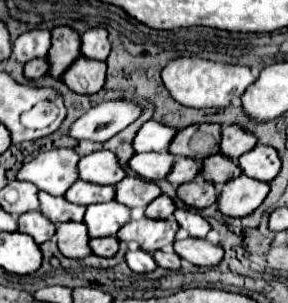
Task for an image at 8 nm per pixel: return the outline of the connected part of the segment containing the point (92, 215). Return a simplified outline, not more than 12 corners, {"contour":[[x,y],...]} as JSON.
{"contour":[[118,202],[92,204],[84,212],[90,238],[116,236],[130,220]]}

